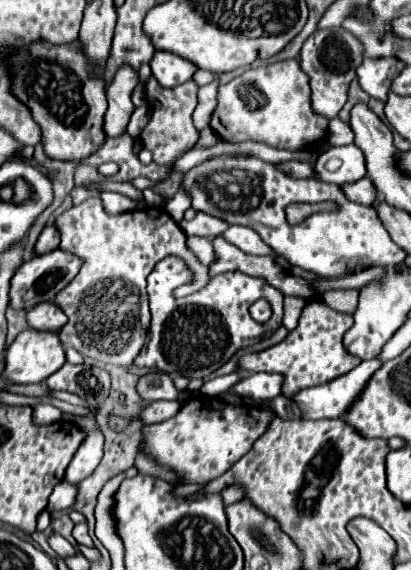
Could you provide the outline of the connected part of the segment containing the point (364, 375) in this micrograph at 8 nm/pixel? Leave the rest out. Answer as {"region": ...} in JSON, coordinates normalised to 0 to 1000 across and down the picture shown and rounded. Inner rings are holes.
{"region":[[[886,632],[852,653],[822,660],[818,667],[803,667],[798,674],[725,684],[710,702],[735,716],[735,730],[745,737],[827,733],[861,705],[861,695],[881,688],[881,674],[891,674],[891,667],[920,642],[925,632]]]}

